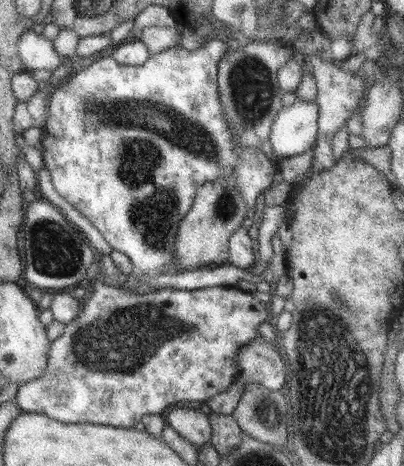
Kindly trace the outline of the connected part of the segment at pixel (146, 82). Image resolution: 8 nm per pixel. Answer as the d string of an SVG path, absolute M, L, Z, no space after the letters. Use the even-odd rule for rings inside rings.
M224 35L219 38L206 40L201 47L187 52L181 46L168 48L168 50L149 56L149 59L141 66L127 66L127 64L115 64L111 56L101 58L90 65L75 69L65 81L57 84L57 87L48 96L46 105L46 121L40 127L42 160L44 167L49 171L52 187L59 196L62 196L68 204L71 204L81 216L85 216L93 226L101 233L105 242L113 250L123 252L129 258L133 269L146 274L171 273L176 270L176 260L174 259L174 240L177 236L177 229L180 220L185 216L194 199L195 191L203 183L211 182L221 175L229 175L236 178L240 195L244 198L245 206L251 213L255 208L255 200L263 190L268 190L275 182L277 173L276 162L267 159L259 148L238 148L236 138L228 128L228 122L224 118L217 94L217 64L219 58L225 56L229 49L226 46Z

